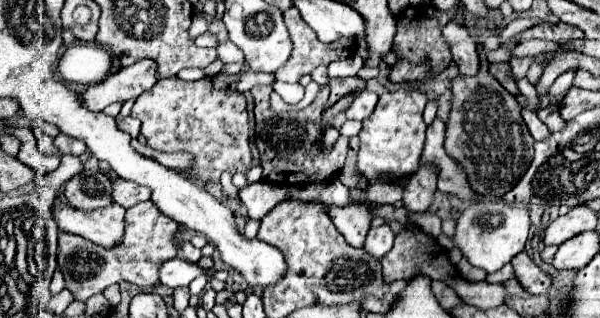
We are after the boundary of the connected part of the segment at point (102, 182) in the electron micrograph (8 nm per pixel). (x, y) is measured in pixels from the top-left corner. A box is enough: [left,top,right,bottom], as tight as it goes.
[64,169,112,213]

